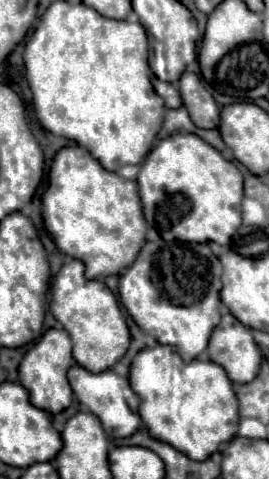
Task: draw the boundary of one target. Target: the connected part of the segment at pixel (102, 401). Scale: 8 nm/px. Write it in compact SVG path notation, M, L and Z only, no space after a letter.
M71 366L67 372L69 384L77 396L77 400L87 406L95 416L99 416L103 430L111 436L111 438L127 438L131 436L135 430L139 430L141 426L141 418L139 418L139 396L131 390L129 380L123 376L117 376L113 370L105 370L101 374L91 374L81 366Z

